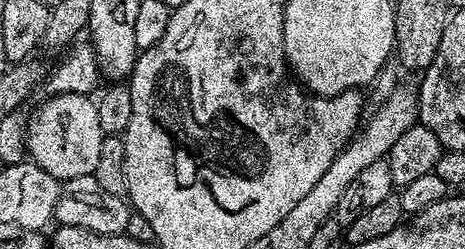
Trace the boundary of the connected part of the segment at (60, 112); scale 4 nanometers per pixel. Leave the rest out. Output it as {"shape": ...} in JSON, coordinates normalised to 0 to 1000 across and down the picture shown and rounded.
{"shape":[[[123,373],[95,402],[103,406],[90,410],[86,442],[71,470],[62,466],[56,486],[60,510],[56,598],[67,643],[82,671],[90,671],[90,687],[125,719],[187,711],[204,699],[211,671],[211,618],[219,610],[219,574],[228,546],[219,526],[219,494],[211,494],[206,406],[176,373]]]}

